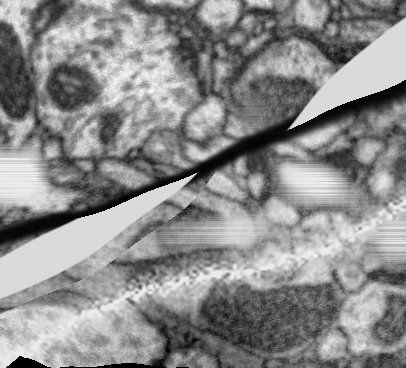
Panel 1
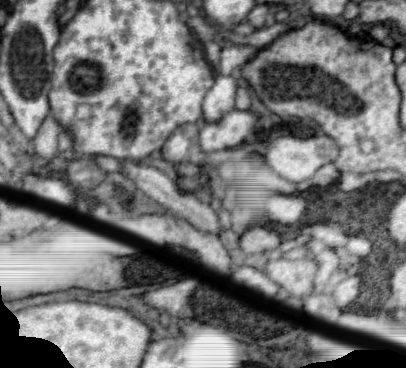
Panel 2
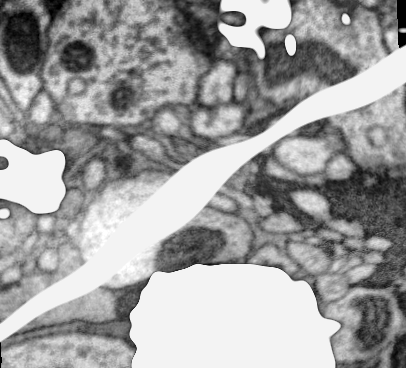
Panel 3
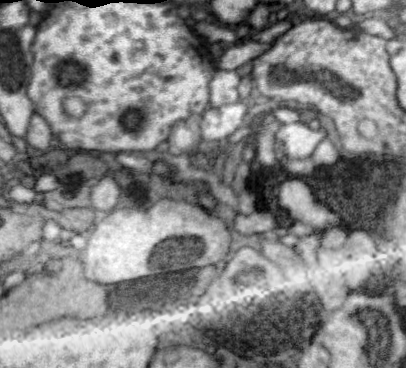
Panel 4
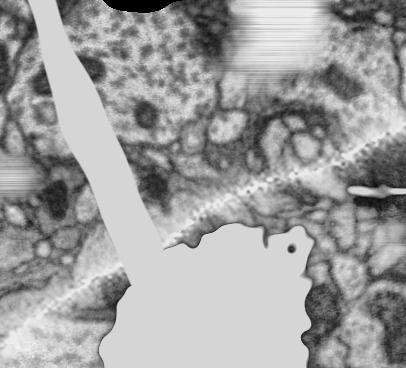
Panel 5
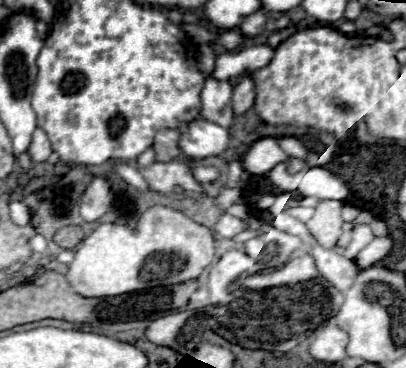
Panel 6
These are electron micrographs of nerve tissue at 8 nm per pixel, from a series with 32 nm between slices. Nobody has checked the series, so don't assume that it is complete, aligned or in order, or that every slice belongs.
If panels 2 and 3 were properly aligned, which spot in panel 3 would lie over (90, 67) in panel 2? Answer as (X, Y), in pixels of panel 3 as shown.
(84, 48)

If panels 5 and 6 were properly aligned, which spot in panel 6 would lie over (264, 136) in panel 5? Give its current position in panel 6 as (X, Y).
(252, 157)

